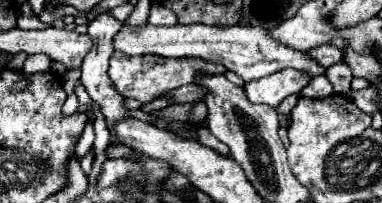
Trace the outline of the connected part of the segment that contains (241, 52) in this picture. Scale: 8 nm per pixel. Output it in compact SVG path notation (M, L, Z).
M122 26L120 34L114 38L114 50L124 52L128 56L140 56L140 54L160 54L166 58L202 58L210 62L224 64L228 70L236 72L246 82L252 82L256 78L280 72L284 68L296 68L300 72L308 72L312 76L324 74L326 70L316 66L316 62L308 62L304 58L304 52L288 50L288 46L280 46L280 42L272 42L268 38L268 30L254 28L254 26L230 26L230 28L216 28L216 26L140 26L140 28L126 28Z

